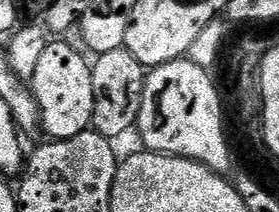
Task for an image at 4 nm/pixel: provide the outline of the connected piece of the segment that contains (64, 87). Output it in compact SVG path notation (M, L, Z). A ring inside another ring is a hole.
M61 39L53 40L42 51L38 68L30 82L33 96L40 108L40 124L49 138L61 141L85 132L91 126L94 111L94 83L89 58L78 55Z

